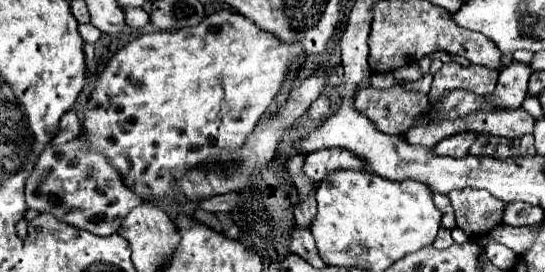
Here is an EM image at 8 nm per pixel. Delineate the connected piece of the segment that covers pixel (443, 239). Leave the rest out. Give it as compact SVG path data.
M440 227L440 231L438 231L438 235L436 235L436 239L434 239L432 245L434 245L436 249L448 249L452 243L454 243L454 241L452 241L452 237L450 237L450 231L444 229L444 227Z

